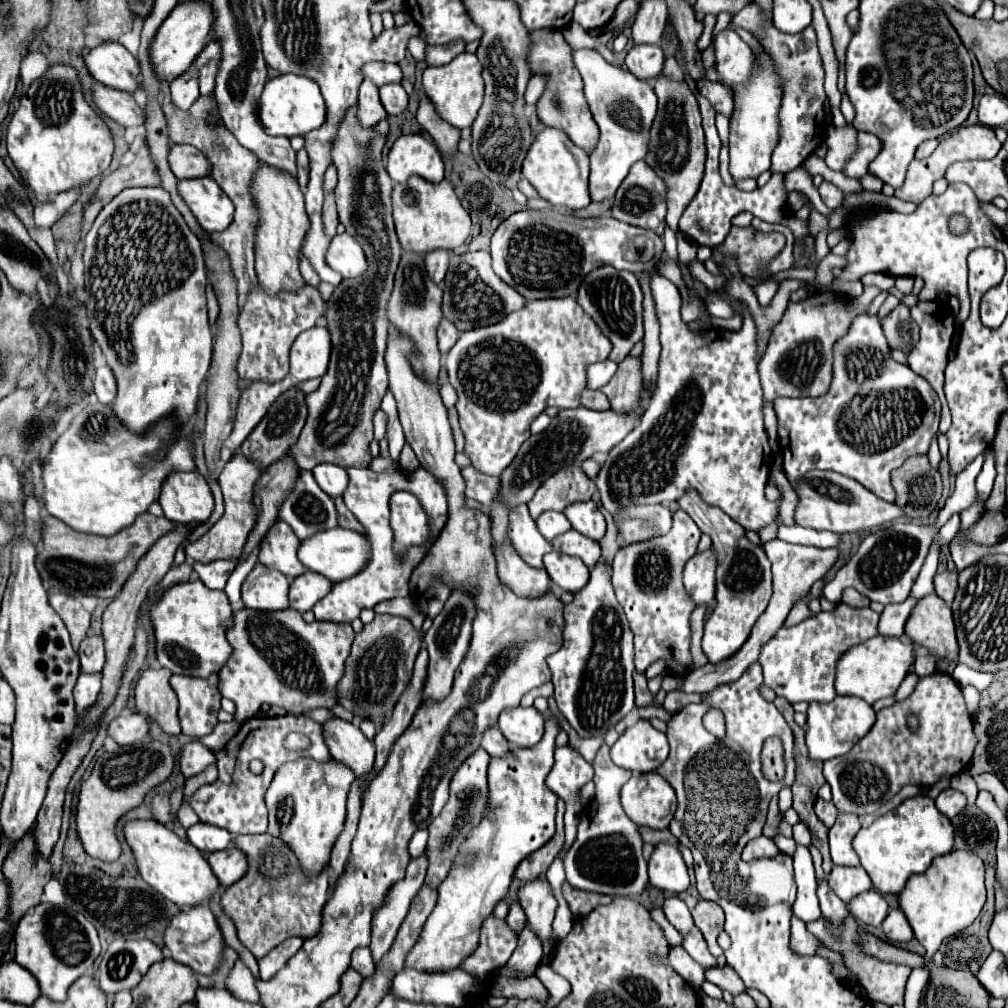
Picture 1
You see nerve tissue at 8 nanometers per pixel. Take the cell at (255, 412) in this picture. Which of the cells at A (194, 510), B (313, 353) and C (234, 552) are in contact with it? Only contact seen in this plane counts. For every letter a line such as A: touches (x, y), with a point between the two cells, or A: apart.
A: apart
B: touches (292, 378)
C: touches (231, 456)

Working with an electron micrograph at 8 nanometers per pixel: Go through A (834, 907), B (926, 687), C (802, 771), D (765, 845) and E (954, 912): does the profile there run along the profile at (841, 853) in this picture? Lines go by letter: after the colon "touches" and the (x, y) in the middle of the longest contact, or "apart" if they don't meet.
A: apart
B: touches (851, 813)
C: touches (829, 848)
D: apart
E: apart

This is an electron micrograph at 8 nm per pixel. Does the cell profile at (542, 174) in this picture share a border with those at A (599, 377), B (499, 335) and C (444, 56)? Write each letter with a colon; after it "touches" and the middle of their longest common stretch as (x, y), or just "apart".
A: apart
B: apart
C: apart

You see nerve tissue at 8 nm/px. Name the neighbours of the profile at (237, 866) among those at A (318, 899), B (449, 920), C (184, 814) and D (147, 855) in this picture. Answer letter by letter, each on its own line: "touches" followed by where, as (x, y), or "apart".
A: touches (247, 865)
B: apart
C: apart
D: touches (212, 871)

